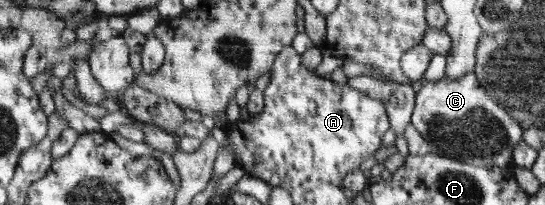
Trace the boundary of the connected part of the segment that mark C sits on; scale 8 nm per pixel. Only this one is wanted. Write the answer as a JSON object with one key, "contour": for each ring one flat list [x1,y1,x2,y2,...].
{"contour":[[475,72,459,79,423,81,417,89,411,124,429,140,430,152,470,166,513,166,515,146,523,142,525,132,520,121,491,97]]}

